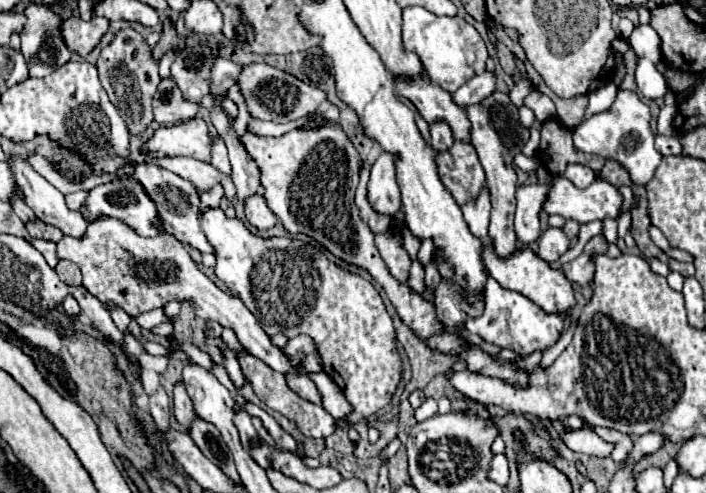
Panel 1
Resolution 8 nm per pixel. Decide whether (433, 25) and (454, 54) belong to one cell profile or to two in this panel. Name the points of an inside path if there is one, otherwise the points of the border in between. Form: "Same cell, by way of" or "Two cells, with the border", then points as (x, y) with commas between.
Same cell, by way of (451, 53)

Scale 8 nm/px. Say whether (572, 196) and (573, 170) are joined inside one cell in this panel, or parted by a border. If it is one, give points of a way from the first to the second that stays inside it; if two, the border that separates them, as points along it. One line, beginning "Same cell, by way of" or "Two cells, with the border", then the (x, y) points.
Two cells, with the border (563, 176), (566, 179), (569, 179), (576, 187), (586, 188), (589, 187), (597, 179), (598, 175)

